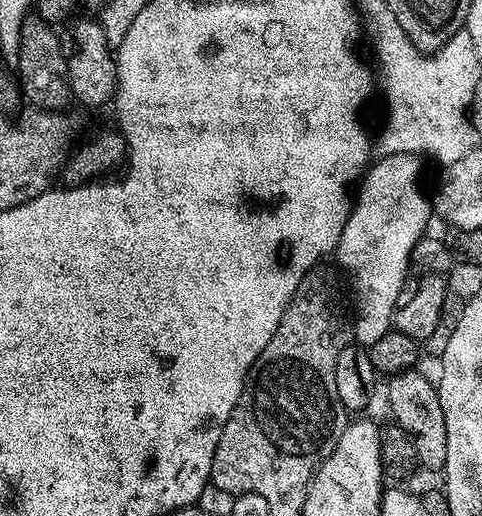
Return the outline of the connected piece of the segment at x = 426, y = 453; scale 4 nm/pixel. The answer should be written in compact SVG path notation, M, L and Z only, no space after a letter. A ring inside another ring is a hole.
M420 370L404 371L392 376L389 383L389 411L393 414L392 422L415 445L418 464L429 471L444 472L447 461L447 428L444 421L443 406L437 396L438 388L434 380L420 375Z

